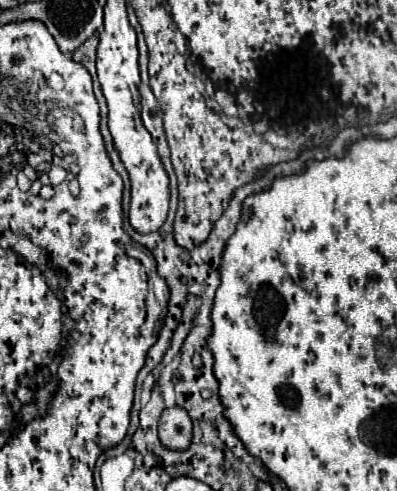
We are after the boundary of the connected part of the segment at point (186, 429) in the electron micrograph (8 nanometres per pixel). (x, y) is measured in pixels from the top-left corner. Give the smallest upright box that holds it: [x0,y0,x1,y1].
[158,407,192,451]

